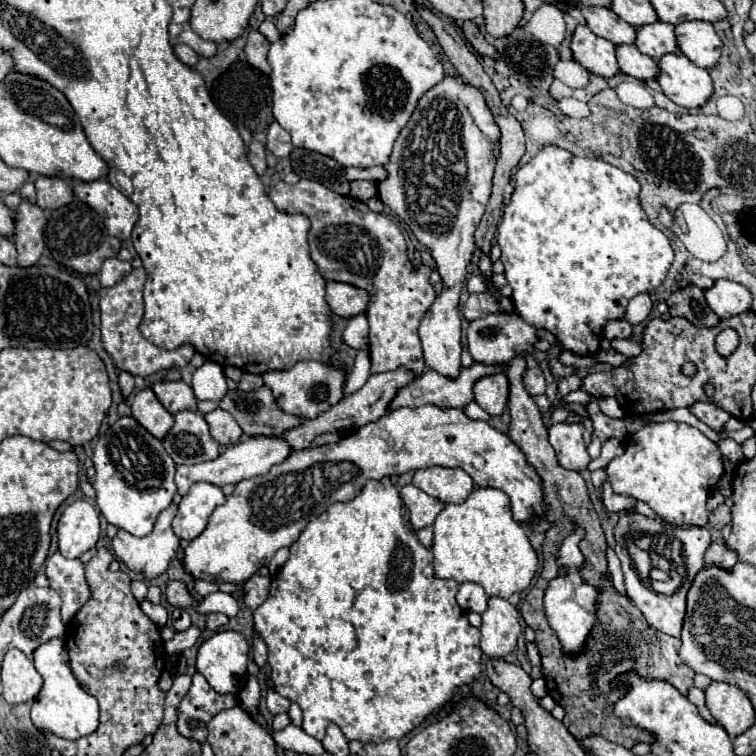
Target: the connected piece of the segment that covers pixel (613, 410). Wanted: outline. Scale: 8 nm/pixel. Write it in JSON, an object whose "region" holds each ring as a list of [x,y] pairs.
{"region":[[[602,397],[599,399],[599,407],[601,411],[608,417],[621,419],[625,416],[625,411],[621,409],[618,401],[613,397]]]}

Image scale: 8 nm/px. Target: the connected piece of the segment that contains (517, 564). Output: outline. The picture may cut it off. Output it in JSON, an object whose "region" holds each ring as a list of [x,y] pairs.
{"region":[[[493,487],[475,489],[465,503],[447,505],[433,523],[433,567],[441,579],[455,579],[457,583],[479,583],[489,597],[509,599],[517,591],[531,585],[539,569],[537,553],[533,551],[525,529],[513,521],[509,497]]]}

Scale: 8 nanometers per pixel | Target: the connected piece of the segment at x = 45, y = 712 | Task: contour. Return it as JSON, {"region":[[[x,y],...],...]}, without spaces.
{"region":[[[55,637],[47,641],[47,645],[39,645],[39,649],[35,649],[33,653],[33,659],[35,659],[35,669],[43,677],[43,689],[37,695],[35,707],[31,707],[33,723],[39,729],[51,731],[63,739],[79,739],[83,735],[93,733],[99,725],[99,705],[97,699],[87,691],[83,691],[77,679],[73,677],[63,639]]]}

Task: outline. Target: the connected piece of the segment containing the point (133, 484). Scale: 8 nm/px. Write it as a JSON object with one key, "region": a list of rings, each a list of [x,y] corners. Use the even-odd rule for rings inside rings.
{"region":[[[123,417],[109,431],[99,437],[93,453],[95,475],[95,503],[107,523],[123,529],[135,537],[145,537],[155,525],[155,517],[169,507],[175,495],[175,463],[163,449],[163,443],[143,429],[133,417]],[[123,459],[131,459],[129,479],[123,473]]]}

